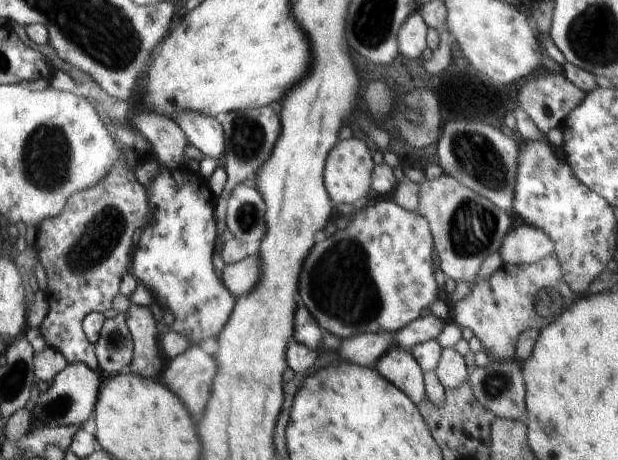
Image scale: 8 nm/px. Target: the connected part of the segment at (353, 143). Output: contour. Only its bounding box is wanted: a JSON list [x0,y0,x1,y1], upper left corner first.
[324,139,374,205]

